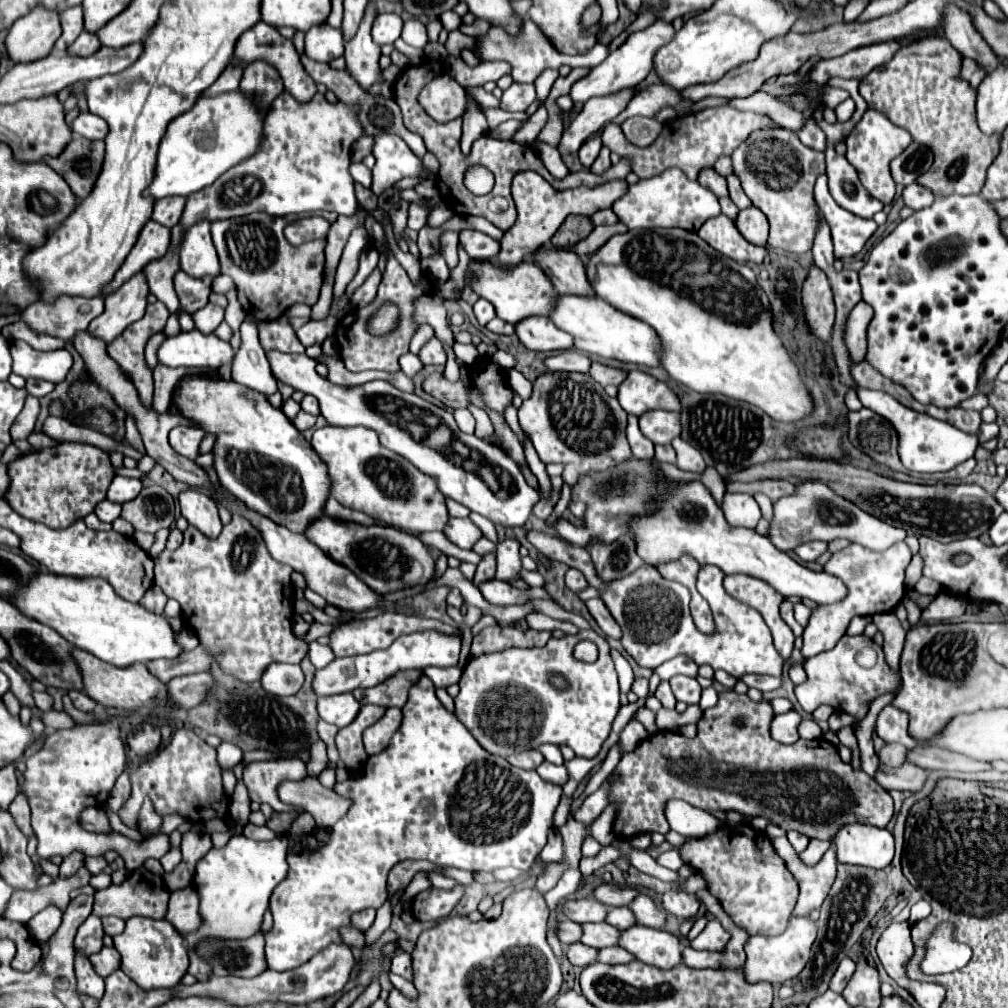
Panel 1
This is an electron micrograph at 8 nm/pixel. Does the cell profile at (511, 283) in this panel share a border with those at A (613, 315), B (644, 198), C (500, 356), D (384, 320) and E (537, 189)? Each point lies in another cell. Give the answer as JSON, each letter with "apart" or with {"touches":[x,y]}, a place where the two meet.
{"A":{"touches":[552,305]},"B":"apart","C":"apart","D":"apart","E":{"touches":[507,266]}}

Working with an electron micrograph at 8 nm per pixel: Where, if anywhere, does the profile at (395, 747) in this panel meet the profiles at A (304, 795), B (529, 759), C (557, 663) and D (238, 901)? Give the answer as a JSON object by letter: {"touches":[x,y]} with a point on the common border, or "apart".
{"A":{"touches":[349,807]},"B":{"touches":[518,766]},"C":{"touches":[475,739]},"D":{"touches":[280,882]}}

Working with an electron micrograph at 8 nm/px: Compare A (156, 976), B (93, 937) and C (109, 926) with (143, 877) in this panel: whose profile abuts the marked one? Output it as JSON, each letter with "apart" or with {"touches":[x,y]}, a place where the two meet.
{"A":{"touches":[146,917]},"B":{"touches":[96,916]},"C":{"touches":[115,916]}}

